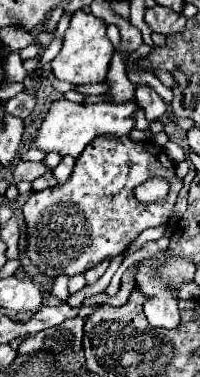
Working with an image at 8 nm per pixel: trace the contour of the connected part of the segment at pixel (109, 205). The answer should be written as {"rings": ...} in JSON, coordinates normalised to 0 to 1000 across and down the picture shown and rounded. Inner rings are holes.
{"rings":[[[635,358],[615,363],[485,363],[465,369],[425,401],[385,416],[355,469],[325,485],[275,496],[175,507],[115,544],[115,576],[135,597],[135,687],[195,708],[195,719],[265,724],[255,708],[395,708],[395,724],[475,708],[515,687],[565,687],[625,666],[625,655],[725,607],[795,602],[845,586],[885,512],[905,501],[905,475],[875,464],[875,432],[825,411],[825,395],[775,385],[765,374],[655,374]],[[755,469],[815,469],[855,485],[855,507],[815,533],[715,544],[665,523],[665,501]]]}

